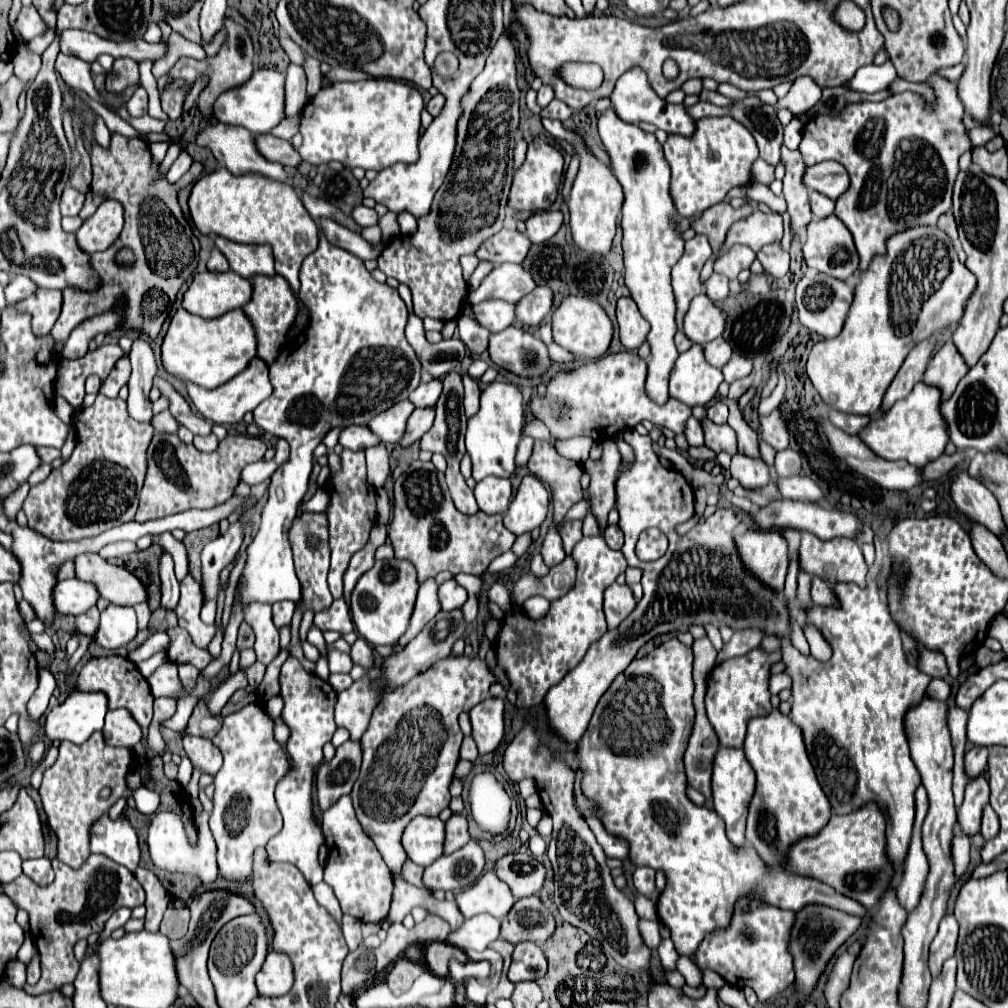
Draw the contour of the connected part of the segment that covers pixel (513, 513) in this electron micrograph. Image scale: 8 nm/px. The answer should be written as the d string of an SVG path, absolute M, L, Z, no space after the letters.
M528 474L522 478L520 490L516 492L514 500L508 506L508 512L504 514L504 526L516 536L532 532L544 522L548 514L548 504L550 494L546 486L536 476Z

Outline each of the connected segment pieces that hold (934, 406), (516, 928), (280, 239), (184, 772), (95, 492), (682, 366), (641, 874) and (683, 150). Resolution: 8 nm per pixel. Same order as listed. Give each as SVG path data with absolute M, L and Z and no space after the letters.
M918 382L906 398L898 400L888 412L872 418L858 436L876 456L884 460L906 460L912 466L936 460L948 444L946 422L940 416L940 392L934 386Z
M538 896L520 898L514 908L502 918L500 938L518 944L518 942L540 942L544 944L554 934L554 916L540 902Z
M220 168L202 176L192 186L188 210L192 224L202 236L222 236L242 244L270 244L274 250L276 272L288 280L298 300L298 272L302 260L318 248L318 226L292 186L256 172L234 176L226 168Z
M184 756L182 762L180 762L180 770L178 770L178 778L176 778L176 780L178 780L182 786L186 786L188 780L190 780L190 776L192 776L192 762L190 762L188 756Z
M96 398L88 408L72 416L76 448L72 460L52 470L50 476L32 486L24 502L30 528L50 540L80 540L98 536L108 528L134 520L138 494L146 476L146 444L152 440L152 426L134 420L122 398Z
M692 344L688 352L678 356L670 372L670 396L690 408L704 406L712 400L722 380L722 372L706 364L702 346Z
M636 868L632 874L634 888L640 894L644 894L646 898L650 898L652 902L656 902L656 898L658 898L658 892L654 888L654 876L656 876L656 872L652 868Z
M710 116L710 118L696 120L696 130L690 138L682 134L668 134L668 140L664 142L664 154L672 168L672 196L674 196L676 210L680 216L692 216L696 212L704 212L710 206L722 202L728 190L748 184L752 164L758 158L758 146L754 144L752 134L742 124L738 124L734 118Z

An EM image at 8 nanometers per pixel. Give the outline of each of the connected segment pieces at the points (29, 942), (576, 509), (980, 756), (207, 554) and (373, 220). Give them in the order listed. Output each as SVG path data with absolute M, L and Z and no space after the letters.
M26 933L23 944L18 951L17 958L24 962L24 964L28 964L36 951L36 946L33 940L31 939L29 933Z
M588 500L578 502L578 504L574 504L574 506L568 510L568 514L564 516L564 522L568 522L568 520L582 520L586 512L590 512L590 504L588 504Z
M972 748L966 752L964 756L964 770L966 776L978 776L984 772L986 768L986 758L988 758L988 750L986 748Z
M236 520L228 526L224 534L216 540L208 542L202 550L202 576L204 576L204 592L206 600L216 596L218 590L218 576L222 568L230 564L230 560L238 554L244 540L244 522Z
M358 204L358 206L352 210L352 220L354 220L358 226L374 226L374 224L378 224L378 214L376 214L376 210Z

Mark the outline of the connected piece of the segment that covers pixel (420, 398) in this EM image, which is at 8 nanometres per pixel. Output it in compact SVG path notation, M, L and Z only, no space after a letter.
M432 380L428 384L420 384L412 394L410 394L410 402L416 408L430 408L436 404L438 396L442 392L442 382L440 380Z

